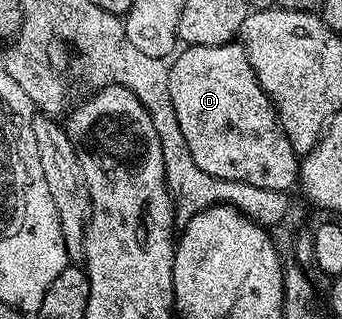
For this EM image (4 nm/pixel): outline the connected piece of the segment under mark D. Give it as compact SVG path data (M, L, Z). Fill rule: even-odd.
M233 41L213 47L185 46L183 50L171 60L168 68L170 101L174 101L174 113L178 113L182 137L186 137L186 145L190 145L190 153L194 156L198 169L206 169L206 173L222 177L226 181L258 185L258 189L291 192L291 187L297 186L300 177L300 159L290 145L288 134L280 127L270 97L262 85L258 85L243 47L239 42Z

